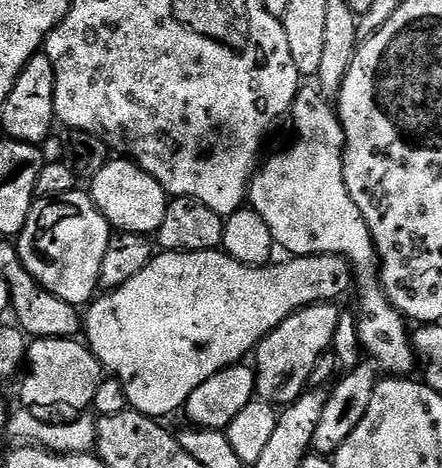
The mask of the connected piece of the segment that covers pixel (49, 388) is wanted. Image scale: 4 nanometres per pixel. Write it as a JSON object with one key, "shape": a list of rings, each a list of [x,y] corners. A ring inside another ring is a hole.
{"shape":[[[34,338],[25,353],[20,405],[25,408],[66,406],[69,410],[77,410],[73,412],[85,412],[92,407],[101,381],[102,364],[84,341],[77,338]]]}

